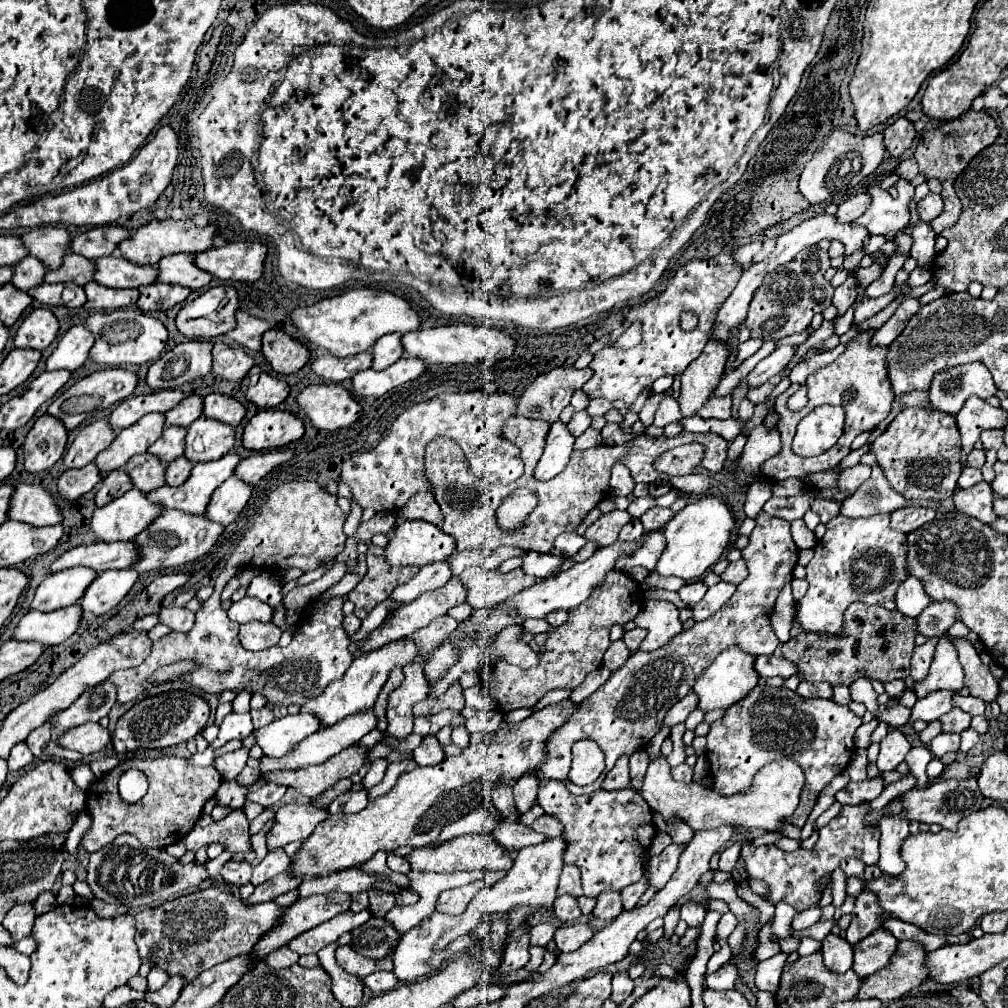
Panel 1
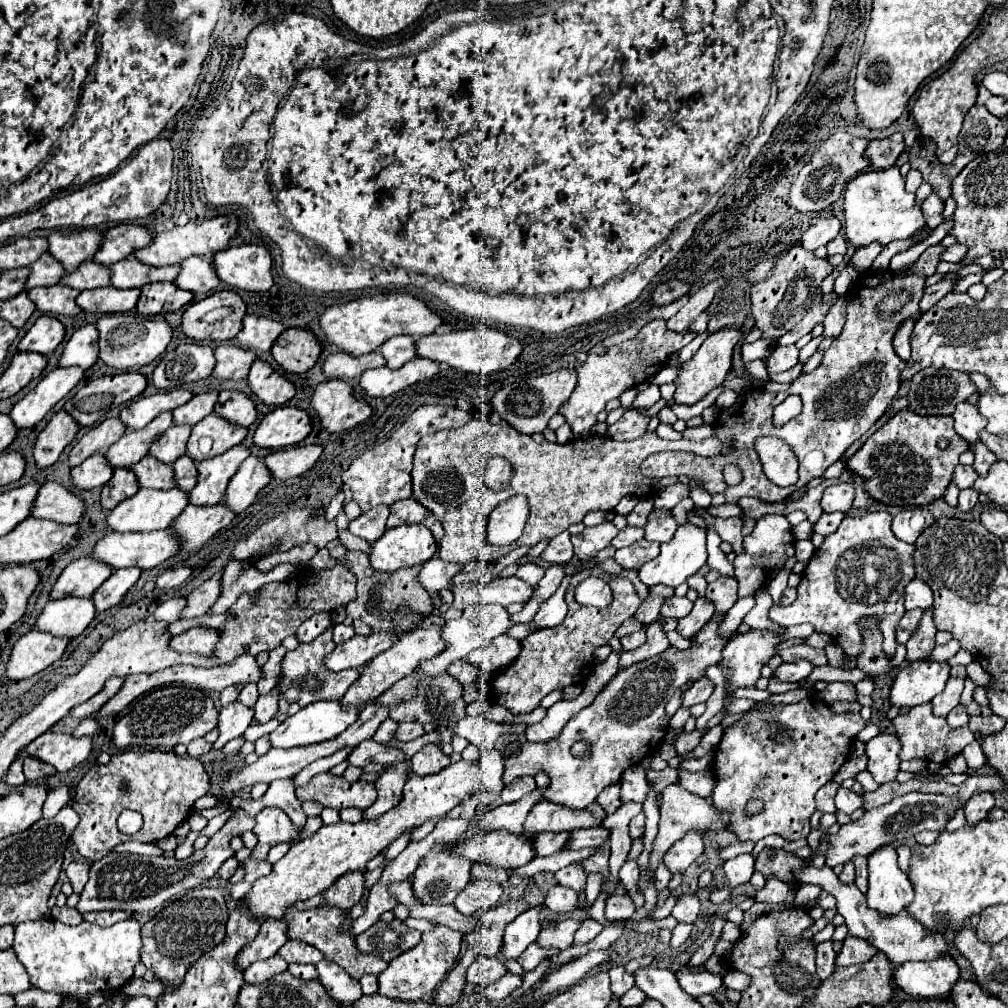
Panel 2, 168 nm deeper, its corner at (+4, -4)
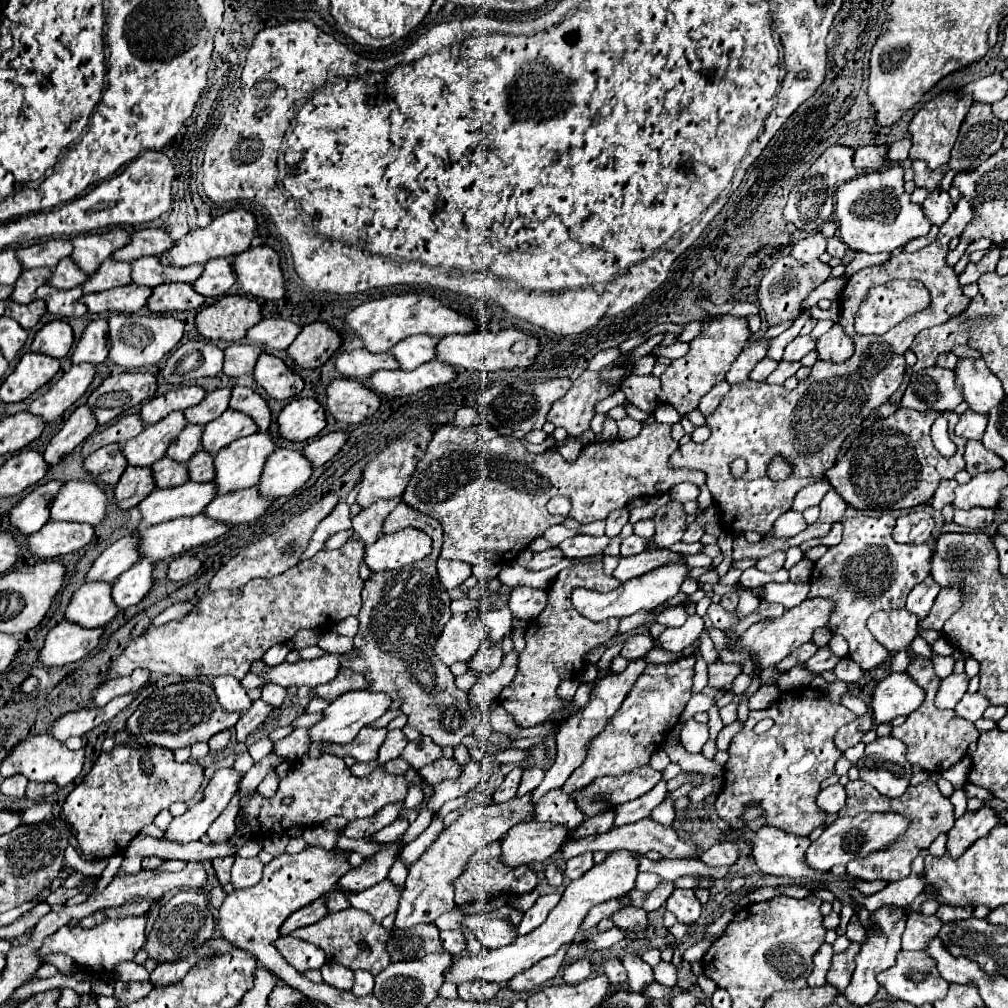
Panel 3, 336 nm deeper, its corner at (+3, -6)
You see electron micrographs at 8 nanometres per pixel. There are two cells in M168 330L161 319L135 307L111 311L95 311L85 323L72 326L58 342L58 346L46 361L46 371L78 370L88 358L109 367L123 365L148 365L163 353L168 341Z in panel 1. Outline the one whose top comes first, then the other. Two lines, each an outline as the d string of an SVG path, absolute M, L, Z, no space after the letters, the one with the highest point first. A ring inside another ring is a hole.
M135 307L92 312L85 325L95 337L89 358L106 368L151 364L163 353L169 336L161 319Z
M85 323L72 326L58 342L58 346L46 361L46 371L53 370L78 370L90 355L94 346L95 337L86 328Z

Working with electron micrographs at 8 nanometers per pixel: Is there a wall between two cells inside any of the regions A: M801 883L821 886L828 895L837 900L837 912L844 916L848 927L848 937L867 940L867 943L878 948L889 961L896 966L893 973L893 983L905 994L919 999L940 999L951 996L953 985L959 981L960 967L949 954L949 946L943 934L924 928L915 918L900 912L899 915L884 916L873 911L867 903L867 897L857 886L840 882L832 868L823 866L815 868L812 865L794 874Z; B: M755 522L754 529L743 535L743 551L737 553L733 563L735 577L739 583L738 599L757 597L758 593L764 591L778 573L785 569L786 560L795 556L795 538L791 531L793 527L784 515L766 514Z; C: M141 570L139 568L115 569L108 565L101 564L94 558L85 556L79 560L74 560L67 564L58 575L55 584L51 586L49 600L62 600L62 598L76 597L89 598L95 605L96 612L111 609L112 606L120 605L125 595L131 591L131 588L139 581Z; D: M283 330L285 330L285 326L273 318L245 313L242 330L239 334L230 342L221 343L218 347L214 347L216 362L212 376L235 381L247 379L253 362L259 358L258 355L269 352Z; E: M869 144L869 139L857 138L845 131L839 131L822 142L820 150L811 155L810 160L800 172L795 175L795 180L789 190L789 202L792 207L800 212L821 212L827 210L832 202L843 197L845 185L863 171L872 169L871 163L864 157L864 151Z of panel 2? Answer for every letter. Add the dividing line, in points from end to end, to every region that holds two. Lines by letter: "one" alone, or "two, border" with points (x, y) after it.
A: two, border (948, 953), (932, 959), (907, 960), (896, 966)
B: one
C: two, border (114, 570), (101, 584), (88, 596)
D: two, border (230, 342), (240, 347), (251, 349), (258, 354)
E: one

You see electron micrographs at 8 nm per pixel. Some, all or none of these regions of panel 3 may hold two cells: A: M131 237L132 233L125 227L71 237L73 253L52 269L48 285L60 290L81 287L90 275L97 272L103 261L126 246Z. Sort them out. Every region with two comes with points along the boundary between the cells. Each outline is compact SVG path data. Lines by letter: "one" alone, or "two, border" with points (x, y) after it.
A: two, border (69, 257), (79, 266), (89, 275)

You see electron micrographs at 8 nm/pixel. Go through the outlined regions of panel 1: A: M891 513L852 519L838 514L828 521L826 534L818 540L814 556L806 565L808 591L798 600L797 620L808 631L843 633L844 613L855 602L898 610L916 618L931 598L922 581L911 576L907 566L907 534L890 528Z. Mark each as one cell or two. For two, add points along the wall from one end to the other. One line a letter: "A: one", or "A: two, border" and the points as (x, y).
A: two, border (910, 576), (897, 588), (895, 593), (895, 606), (897, 608)

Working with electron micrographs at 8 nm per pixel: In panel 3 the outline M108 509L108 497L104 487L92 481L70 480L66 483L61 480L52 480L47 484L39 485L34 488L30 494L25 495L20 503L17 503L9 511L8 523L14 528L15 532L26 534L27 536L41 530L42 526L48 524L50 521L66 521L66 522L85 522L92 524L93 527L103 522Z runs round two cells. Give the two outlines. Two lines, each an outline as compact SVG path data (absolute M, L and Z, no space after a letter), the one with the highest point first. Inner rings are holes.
M52 480L39 485L30 494L25 495L20 503L12 507L8 523L15 528L15 532L28 536L48 524L51 503L64 484L66 483L61 480Z
M70 480L51 503L50 521L85 522L97 527L105 519L107 509L108 497L103 486L94 480Z

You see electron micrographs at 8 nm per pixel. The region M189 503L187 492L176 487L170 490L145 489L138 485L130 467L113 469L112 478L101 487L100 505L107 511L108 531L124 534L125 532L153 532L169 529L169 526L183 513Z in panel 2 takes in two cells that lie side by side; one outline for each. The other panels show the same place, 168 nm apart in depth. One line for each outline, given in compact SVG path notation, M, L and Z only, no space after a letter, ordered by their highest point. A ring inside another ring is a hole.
M130 467L113 469L112 478L101 487L100 505L109 512L115 506L131 496L134 496L141 486Z
M176 487L170 490L156 490L140 488L138 492L127 500L119 502L113 510L109 510L106 517L108 531L124 534L125 532L153 532L169 529L169 526L183 513L189 503L187 492Z

